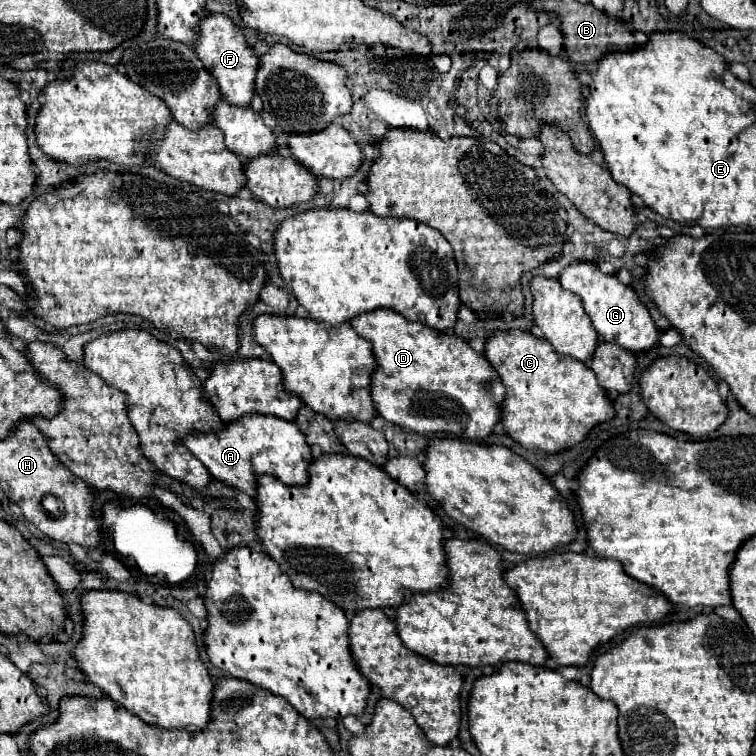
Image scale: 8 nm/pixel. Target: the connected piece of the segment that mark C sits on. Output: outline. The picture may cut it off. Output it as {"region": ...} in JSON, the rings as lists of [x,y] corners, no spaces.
{"region":[[[520,330],[498,332],[486,342],[486,358],[512,392],[502,406],[502,426],[528,450],[564,452],[580,444],[596,424],[616,416],[606,390],[596,382],[596,374],[584,362],[558,354],[544,338]]]}

